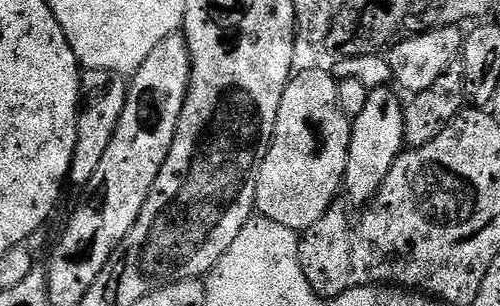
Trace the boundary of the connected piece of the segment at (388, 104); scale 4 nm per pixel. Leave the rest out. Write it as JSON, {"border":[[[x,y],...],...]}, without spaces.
{"border":[[[373,88],[366,99],[366,107],[362,107],[362,115],[358,115],[352,121],[352,138],[342,189],[345,194],[348,192],[349,199],[354,204],[360,205],[359,207],[367,206],[376,198],[376,193],[382,187],[386,175],[390,175],[390,167],[394,167],[394,163],[406,149],[405,102],[401,94],[395,88],[392,89]]]}

